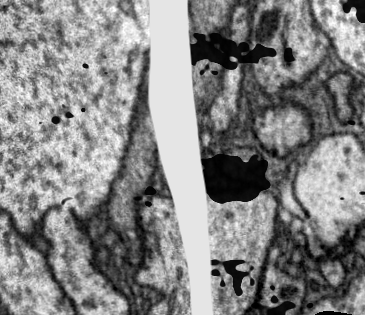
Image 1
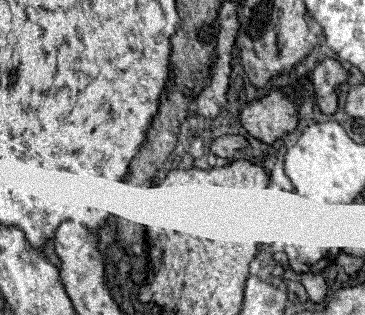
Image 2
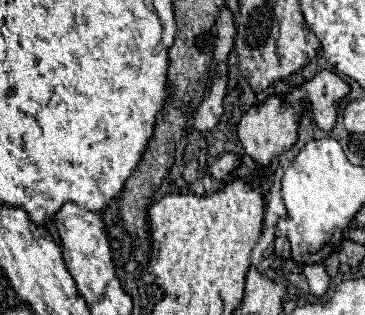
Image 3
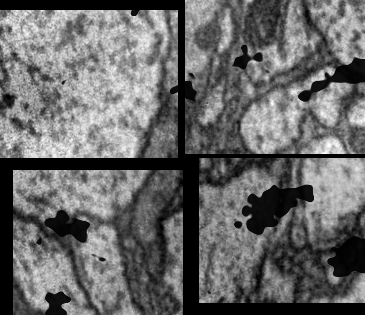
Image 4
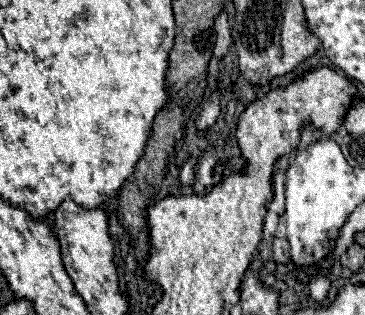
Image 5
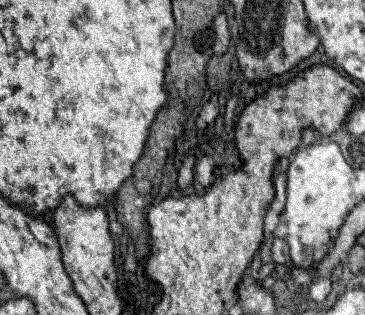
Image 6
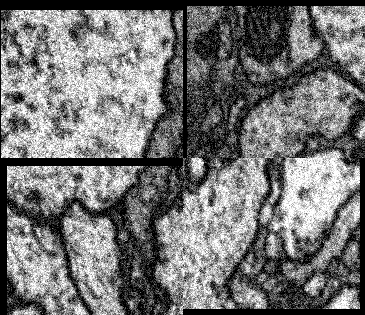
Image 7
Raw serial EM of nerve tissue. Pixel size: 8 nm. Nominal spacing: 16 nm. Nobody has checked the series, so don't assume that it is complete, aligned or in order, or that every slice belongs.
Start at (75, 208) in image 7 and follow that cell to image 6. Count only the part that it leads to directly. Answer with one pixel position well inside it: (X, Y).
(88, 253)

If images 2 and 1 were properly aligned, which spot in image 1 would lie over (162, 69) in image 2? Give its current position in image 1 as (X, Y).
(133, 90)

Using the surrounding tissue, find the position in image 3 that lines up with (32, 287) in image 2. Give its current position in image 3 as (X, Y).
(36, 267)

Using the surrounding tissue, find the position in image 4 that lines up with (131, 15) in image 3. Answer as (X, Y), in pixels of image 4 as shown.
(126, 25)

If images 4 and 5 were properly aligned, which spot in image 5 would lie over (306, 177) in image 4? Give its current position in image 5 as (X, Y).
(290, 190)

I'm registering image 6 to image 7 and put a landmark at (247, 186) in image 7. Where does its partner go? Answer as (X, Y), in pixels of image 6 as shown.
(253, 192)

